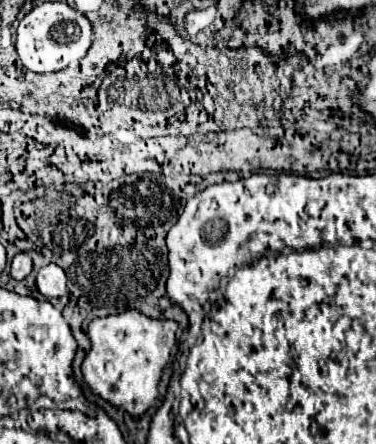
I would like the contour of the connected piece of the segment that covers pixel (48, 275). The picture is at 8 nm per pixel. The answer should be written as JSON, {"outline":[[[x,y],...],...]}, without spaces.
{"outline":[[[48,264],[44,268],[40,268],[38,276],[36,276],[36,288],[44,298],[60,298],[66,294],[66,274],[60,266],[56,264]]]}

